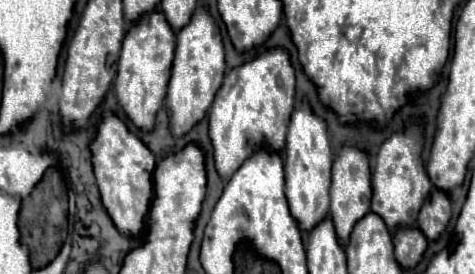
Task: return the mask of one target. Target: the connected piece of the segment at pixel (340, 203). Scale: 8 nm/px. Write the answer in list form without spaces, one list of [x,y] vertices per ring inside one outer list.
[[[345,146],[341,148],[337,160],[333,162],[333,180],[331,180],[331,220],[335,222],[335,232],[341,244],[347,242],[355,222],[371,210],[371,180],[369,180],[369,160],[367,154]]]

